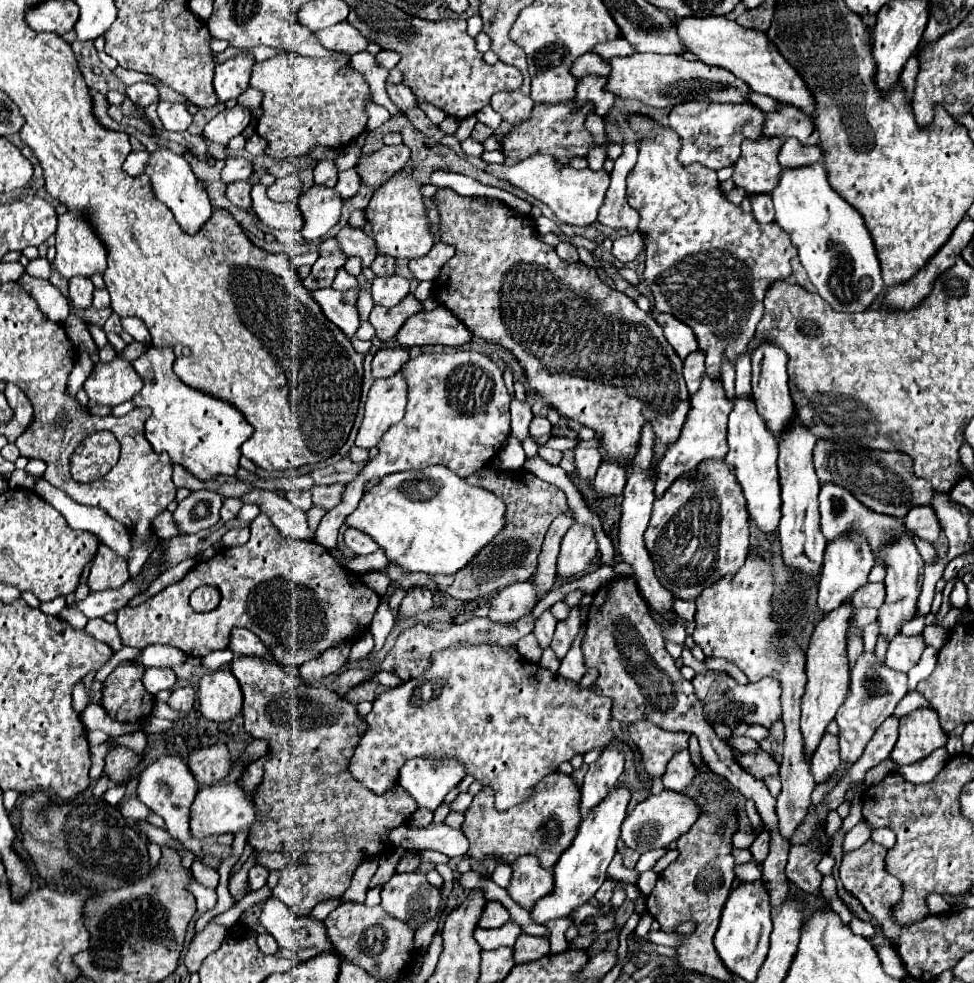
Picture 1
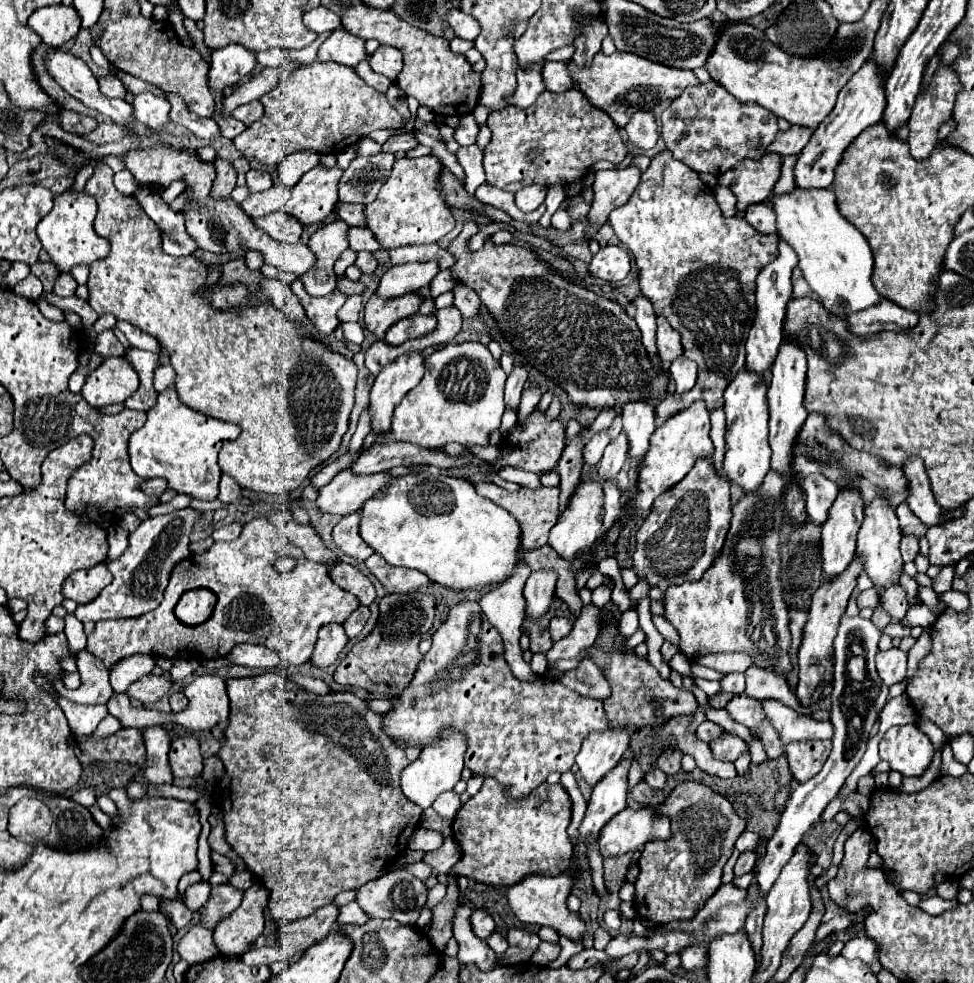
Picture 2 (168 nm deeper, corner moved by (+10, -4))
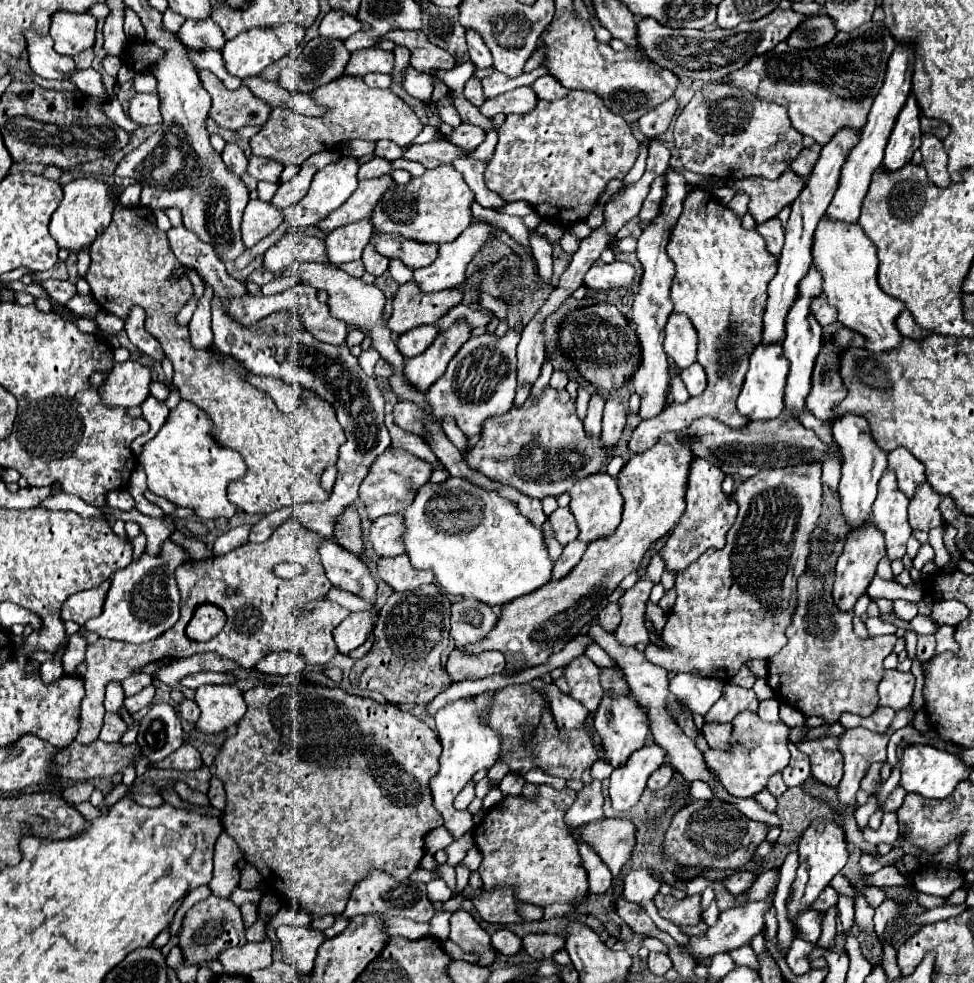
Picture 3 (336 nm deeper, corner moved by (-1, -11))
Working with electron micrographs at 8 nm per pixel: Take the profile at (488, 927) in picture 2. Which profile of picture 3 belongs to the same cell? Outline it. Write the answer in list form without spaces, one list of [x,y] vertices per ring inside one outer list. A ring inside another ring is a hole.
[[[502,928],[492,934],[492,946],[502,954],[516,954],[522,948],[522,940],[510,930]]]

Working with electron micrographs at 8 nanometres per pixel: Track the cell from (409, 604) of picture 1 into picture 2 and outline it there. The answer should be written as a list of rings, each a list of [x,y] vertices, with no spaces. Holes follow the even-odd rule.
[[[379,553],[365,559],[365,567],[385,585],[387,593],[413,593],[429,583],[425,573],[405,567],[393,567]]]

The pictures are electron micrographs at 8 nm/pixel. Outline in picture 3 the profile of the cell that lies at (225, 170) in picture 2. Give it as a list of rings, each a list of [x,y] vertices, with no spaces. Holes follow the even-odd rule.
[[[232,142],[226,144],[226,148],[224,148],[224,152],[222,152],[222,160],[224,160],[224,164],[228,166],[228,170],[234,172],[236,176],[240,176],[240,174],[246,172],[248,158],[244,156],[244,152],[242,152],[236,144],[232,144]]]

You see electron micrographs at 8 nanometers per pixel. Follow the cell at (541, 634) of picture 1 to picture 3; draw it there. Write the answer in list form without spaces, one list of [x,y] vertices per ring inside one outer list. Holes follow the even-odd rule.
[[[580,540],[570,542],[570,544],[564,548],[562,556],[558,558],[558,562],[554,564],[554,570],[552,570],[552,578],[550,578],[550,582],[556,582],[556,580],[564,578],[564,576],[566,576],[566,574],[568,574],[578,562],[580,562],[584,550],[586,550],[586,544],[584,544],[584,542],[580,542]]]

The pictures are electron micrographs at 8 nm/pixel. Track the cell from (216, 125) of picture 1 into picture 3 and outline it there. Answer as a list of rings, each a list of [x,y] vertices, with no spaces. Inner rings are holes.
[[[318,36],[304,46],[302,58],[296,58],[294,68],[282,68],[278,82],[284,90],[310,92],[316,86],[328,84],[342,76],[348,58],[350,52],[344,48],[342,40]]]

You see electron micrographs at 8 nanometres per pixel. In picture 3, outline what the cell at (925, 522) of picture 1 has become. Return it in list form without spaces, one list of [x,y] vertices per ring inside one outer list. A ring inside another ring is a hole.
[[[928,484],[920,486],[908,506],[910,526],[914,530],[922,530],[922,532],[930,532],[932,528],[940,526],[942,516],[940,516],[938,504],[940,504],[940,496],[936,496],[936,492],[930,490]]]

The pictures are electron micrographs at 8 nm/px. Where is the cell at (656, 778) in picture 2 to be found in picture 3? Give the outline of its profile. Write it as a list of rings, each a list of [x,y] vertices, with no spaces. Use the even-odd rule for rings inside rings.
[[[660,766],[660,768],[650,776],[650,780],[648,780],[648,788],[650,788],[652,792],[656,792],[656,790],[668,786],[672,774],[674,774],[674,770],[672,770],[670,766]]]

